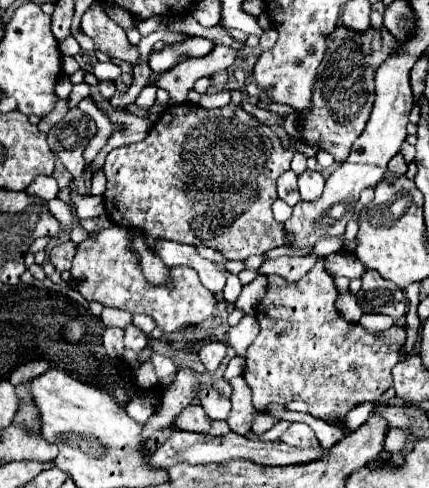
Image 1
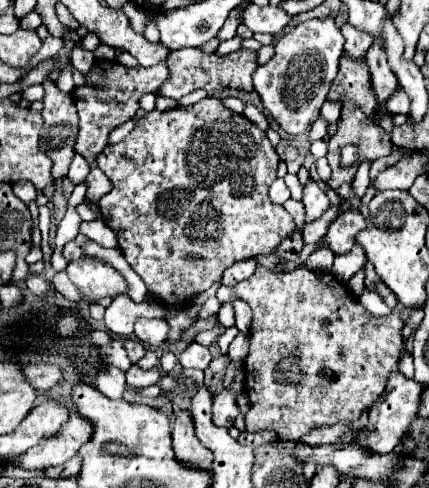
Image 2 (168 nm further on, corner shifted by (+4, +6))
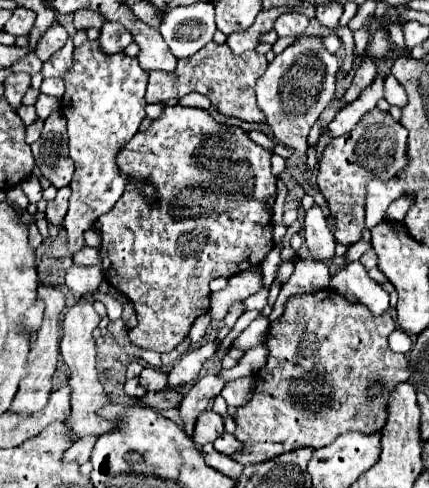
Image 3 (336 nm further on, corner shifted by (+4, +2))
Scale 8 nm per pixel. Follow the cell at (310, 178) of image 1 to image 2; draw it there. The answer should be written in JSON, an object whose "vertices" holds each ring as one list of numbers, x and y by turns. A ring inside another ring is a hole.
{"vertices":[[310,181,308,185,304,185,304,201,302,203,306,207,306,223,316,221,330,205,326,193,320,189,320,185,316,181]]}

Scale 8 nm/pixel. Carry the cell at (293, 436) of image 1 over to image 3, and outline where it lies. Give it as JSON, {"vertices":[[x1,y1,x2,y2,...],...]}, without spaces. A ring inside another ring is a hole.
{"vertices":[[230,433,220,435,220,437,214,441,214,445,216,445,216,449,218,449,220,453,226,453,226,455,234,455,234,453,242,451,242,447,244,447,244,443,238,441,238,439,236,439,234,435,230,435]]}

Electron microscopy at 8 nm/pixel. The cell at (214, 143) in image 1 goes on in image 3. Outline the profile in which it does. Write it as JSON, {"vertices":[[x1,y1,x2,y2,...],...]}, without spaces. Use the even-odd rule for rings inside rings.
{"vertices":[[174,105,174,107,164,107,162,115,158,119,154,119,150,123,150,127,146,131,138,131,120,151,116,157,116,163,120,167,122,173,126,173,128,177,128,185,124,195,118,199,118,203,104,213,98,219,100,225,100,233,102,233,102,247,100,247,100,257,102,257,102,271,104,277,110,281,112,287,116,287,118,291,122,291,136,309,138,315,138,325,128,333,130,341,136,343,138,347,148,347,152,351,158,353,168,353,172,351,190,331,192,323,204,315,208,311,208,301,210,301,210,289,208,283,216,277,232,277,240,271,246,269,256,269,264,257,270,253,270,249,274,247,274,223,272,223,272,207,268,205,268,199,276,193,276,175,272,173,272,151,264,149,262,145,250,141,248,133,242,131,240,127,228,127,218,123,216,119,212,119,210,111,206,109,196,109,196,107,182,107,182,105],[144,185,152,185,154,193,156,193,156,201,148,201,146,195,142,193]]}

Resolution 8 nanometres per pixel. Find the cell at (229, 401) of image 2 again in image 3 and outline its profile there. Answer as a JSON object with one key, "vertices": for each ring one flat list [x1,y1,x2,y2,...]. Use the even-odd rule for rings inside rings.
{"vertices":[[212,409,204,411,196,421,196,435,194,441,198,447,204,447,208,441,214,441,224,433,224,417]]}

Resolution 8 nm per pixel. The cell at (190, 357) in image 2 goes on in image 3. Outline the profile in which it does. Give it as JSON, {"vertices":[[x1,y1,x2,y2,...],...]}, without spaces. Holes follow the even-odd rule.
{"vertices":[[214,343,210,345,202,345,202,347,196,347,192,349,190,353,186,353,178,365,170,371,168,375,168,385,170,387,182,387,182,385,190,385,198,379,204,363,212,357,214,353]]}

